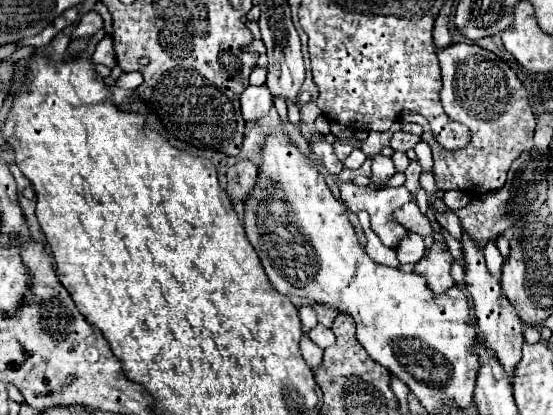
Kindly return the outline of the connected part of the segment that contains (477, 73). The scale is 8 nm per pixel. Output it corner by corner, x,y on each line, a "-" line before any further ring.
450,44
438,48
442,68
442,106
446,114
466,124
472,132
472,142
464,150
444,150
430,130
428,120
418,112
402,110
400,122
416,122
424,128
422,140
432,148
436,184
442,192
446,190
468,190
470,196
478,198
486,192
494,192
504,186
510,164
524,152
532,150
536,118
528,104
528,92
522,86
514,70
500,60
496,54
480,48
478,44

